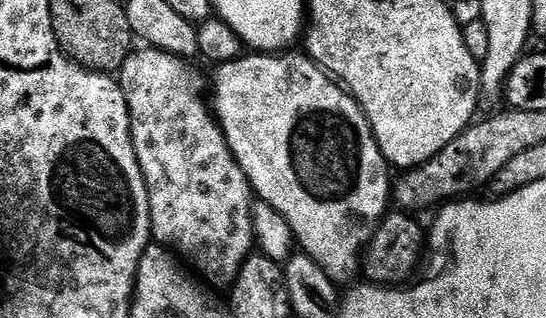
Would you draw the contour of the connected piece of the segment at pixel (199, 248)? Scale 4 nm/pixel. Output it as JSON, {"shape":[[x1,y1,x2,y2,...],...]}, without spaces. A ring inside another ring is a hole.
{"shape":[[153,47,140,48,129,53,124,61,123,69,119,70,118,80,124,86,124,94,128,96,128,109,132,113,132,142,136,148,136,158,142,167,142,175,148,188,150,215,152,216,152,236,155,244,163,245,165,249,179,255,201,278,209,277,216,285,235,286,244,266,248,264,253,256,254,246,257,244,253,221,254,206,252,207,252,201,254,202,253,182,250,180,249,174,248,177,244,174,245,166,243,164,240,166,236,162,239,161,237,154,233,153,231,146,228,145,228,140,224,136,224,130,221,128,219,120,210,112,209,98,208,101,204,98,203,75,183,57]]}

